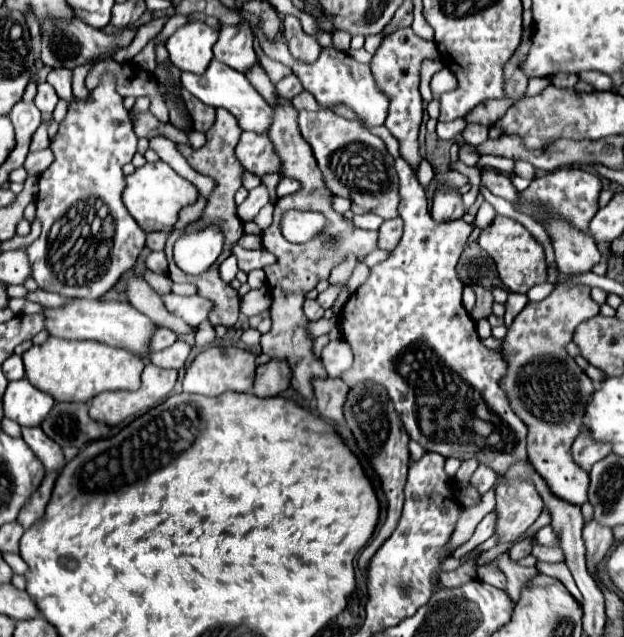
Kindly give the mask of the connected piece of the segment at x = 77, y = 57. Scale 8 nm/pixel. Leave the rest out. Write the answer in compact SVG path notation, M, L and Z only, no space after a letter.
M77 16L71 20L57 20L57 18L47 18L41 22L41 60L43 64L51 68L69 68L73 70L75 66L87 64L91 60L97 60L99 56L105 56L107 50L109 54L115 52L115 48L129 46L133 40L135 32L133 30L123 30L119 36L107 36L103 30L97 30Z

